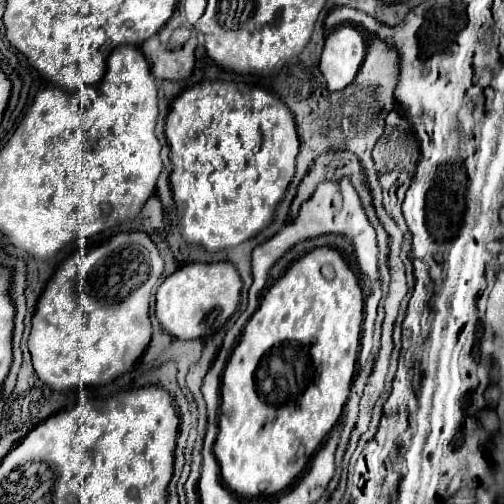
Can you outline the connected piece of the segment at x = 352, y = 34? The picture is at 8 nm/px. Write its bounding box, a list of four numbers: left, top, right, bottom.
[320,25,366,91]

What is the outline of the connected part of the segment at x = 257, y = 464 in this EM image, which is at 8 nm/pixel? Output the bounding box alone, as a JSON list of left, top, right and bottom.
[214,247,364,499]

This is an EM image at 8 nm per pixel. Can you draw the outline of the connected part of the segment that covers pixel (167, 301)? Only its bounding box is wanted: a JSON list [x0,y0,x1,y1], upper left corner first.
[156,261,242,339]

